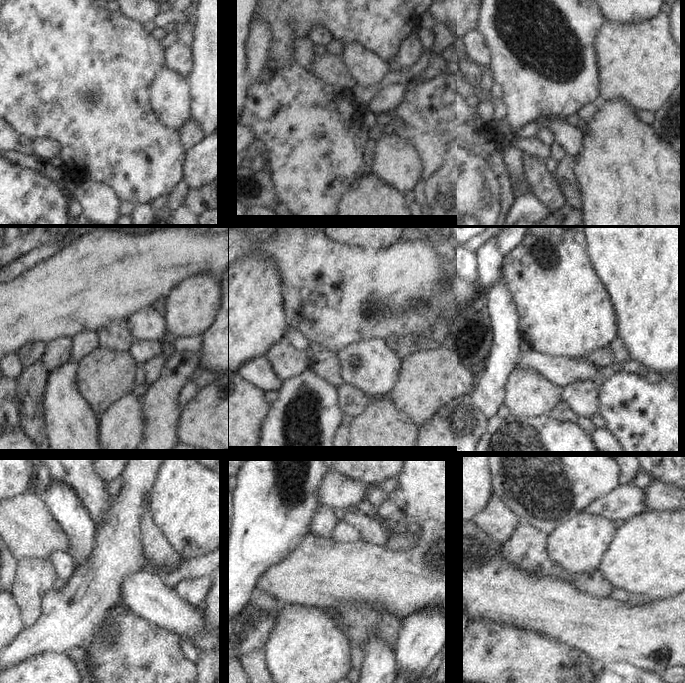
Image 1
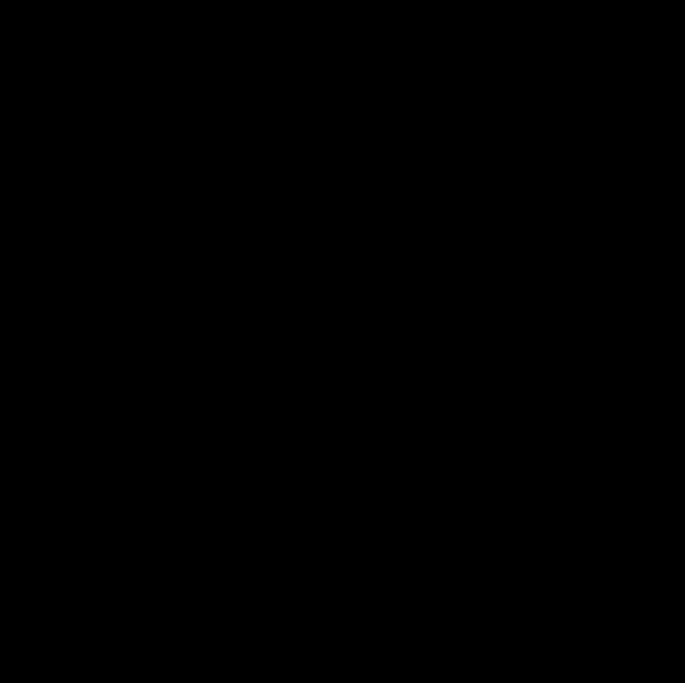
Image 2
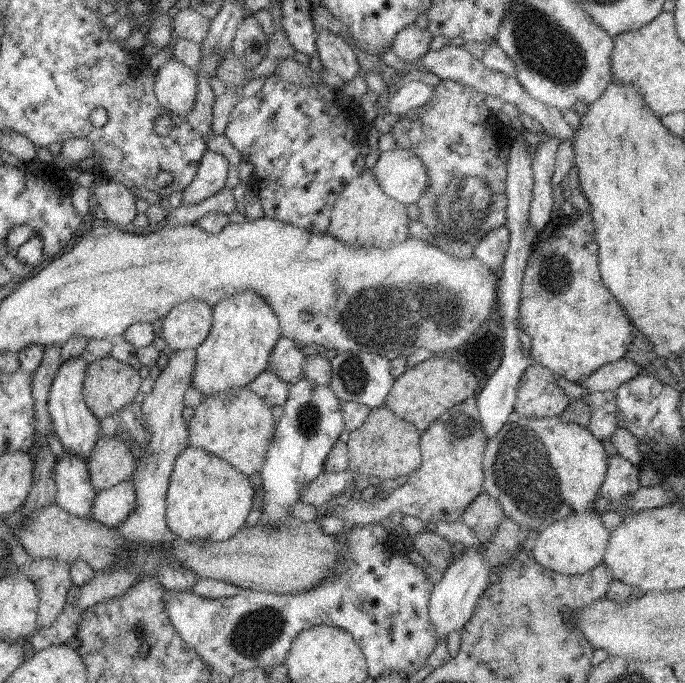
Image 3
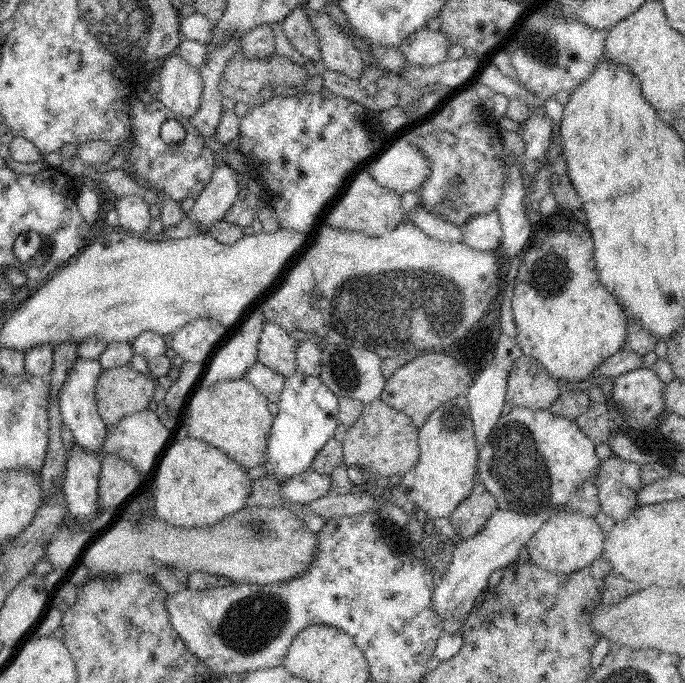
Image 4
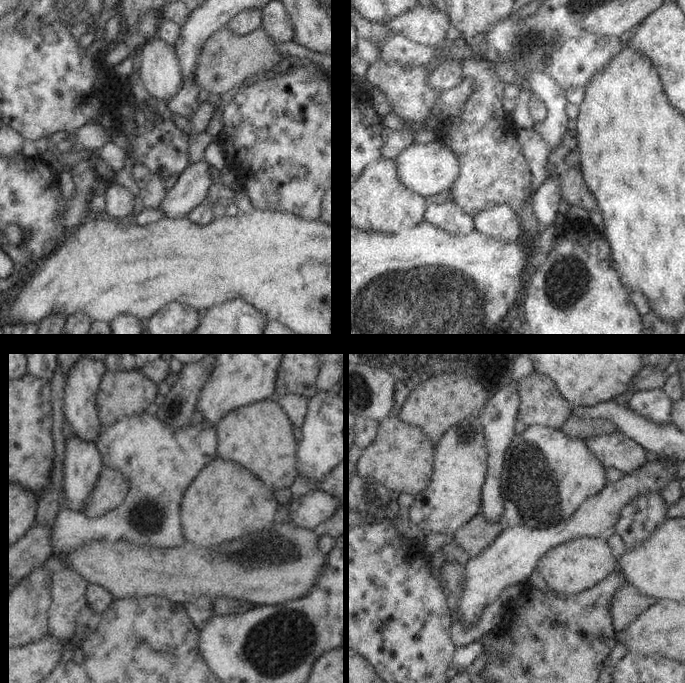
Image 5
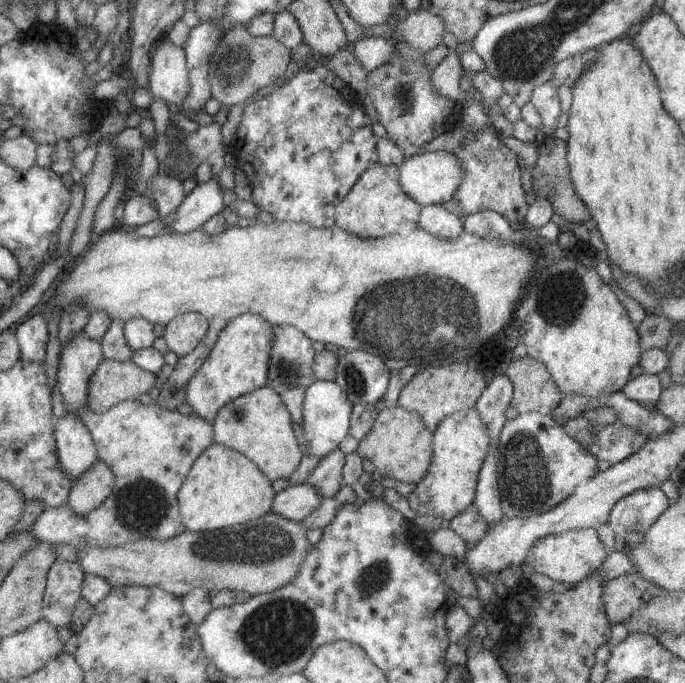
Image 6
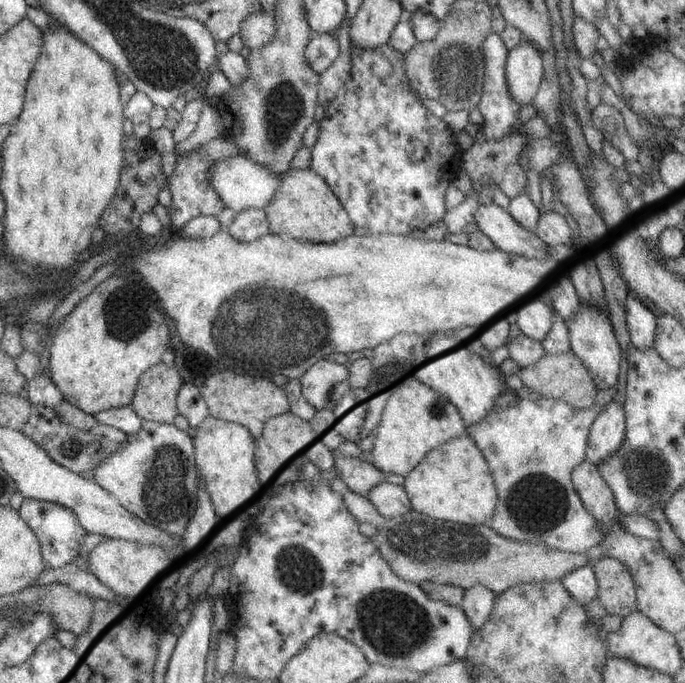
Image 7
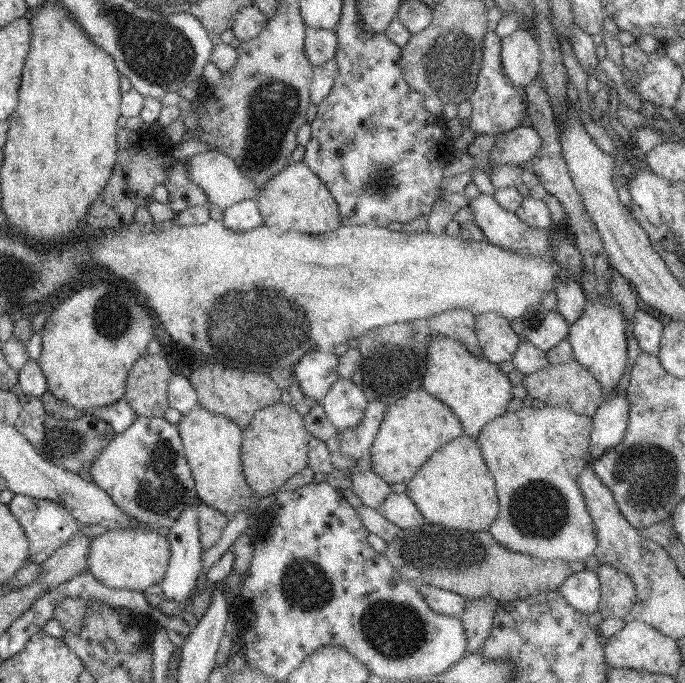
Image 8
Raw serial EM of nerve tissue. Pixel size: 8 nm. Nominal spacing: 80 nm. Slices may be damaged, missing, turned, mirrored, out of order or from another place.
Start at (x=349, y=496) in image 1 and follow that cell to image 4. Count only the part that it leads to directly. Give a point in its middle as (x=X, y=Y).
(x=301, y=489)

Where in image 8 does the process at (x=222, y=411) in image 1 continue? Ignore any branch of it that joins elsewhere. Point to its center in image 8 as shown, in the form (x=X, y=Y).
(x=414, y=428)

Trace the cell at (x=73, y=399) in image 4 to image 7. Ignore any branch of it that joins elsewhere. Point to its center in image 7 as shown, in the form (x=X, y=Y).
(x=593, y=336)

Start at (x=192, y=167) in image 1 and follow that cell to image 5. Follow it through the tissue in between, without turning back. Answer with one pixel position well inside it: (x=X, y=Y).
(x=191, y=189)

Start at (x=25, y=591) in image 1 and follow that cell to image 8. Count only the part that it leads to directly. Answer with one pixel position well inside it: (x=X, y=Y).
(x=618, y=596)

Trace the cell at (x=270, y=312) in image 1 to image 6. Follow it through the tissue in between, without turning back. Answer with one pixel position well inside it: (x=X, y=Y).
(x=239, y=362)

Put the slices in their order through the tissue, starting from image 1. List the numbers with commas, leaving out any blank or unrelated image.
1, 3, 4, 5, 6, 7, 8

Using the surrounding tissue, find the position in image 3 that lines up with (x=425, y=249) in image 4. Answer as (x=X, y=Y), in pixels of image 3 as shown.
(x=434, y=256)

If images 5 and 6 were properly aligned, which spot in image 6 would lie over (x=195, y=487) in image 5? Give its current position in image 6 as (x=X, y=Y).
(x=187, y=475)

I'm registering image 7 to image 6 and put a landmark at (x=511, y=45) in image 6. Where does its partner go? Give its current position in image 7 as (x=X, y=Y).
(x=176, y=49)

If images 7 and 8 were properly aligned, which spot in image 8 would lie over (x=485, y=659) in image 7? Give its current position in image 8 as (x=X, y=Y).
(x=490, y=665)

